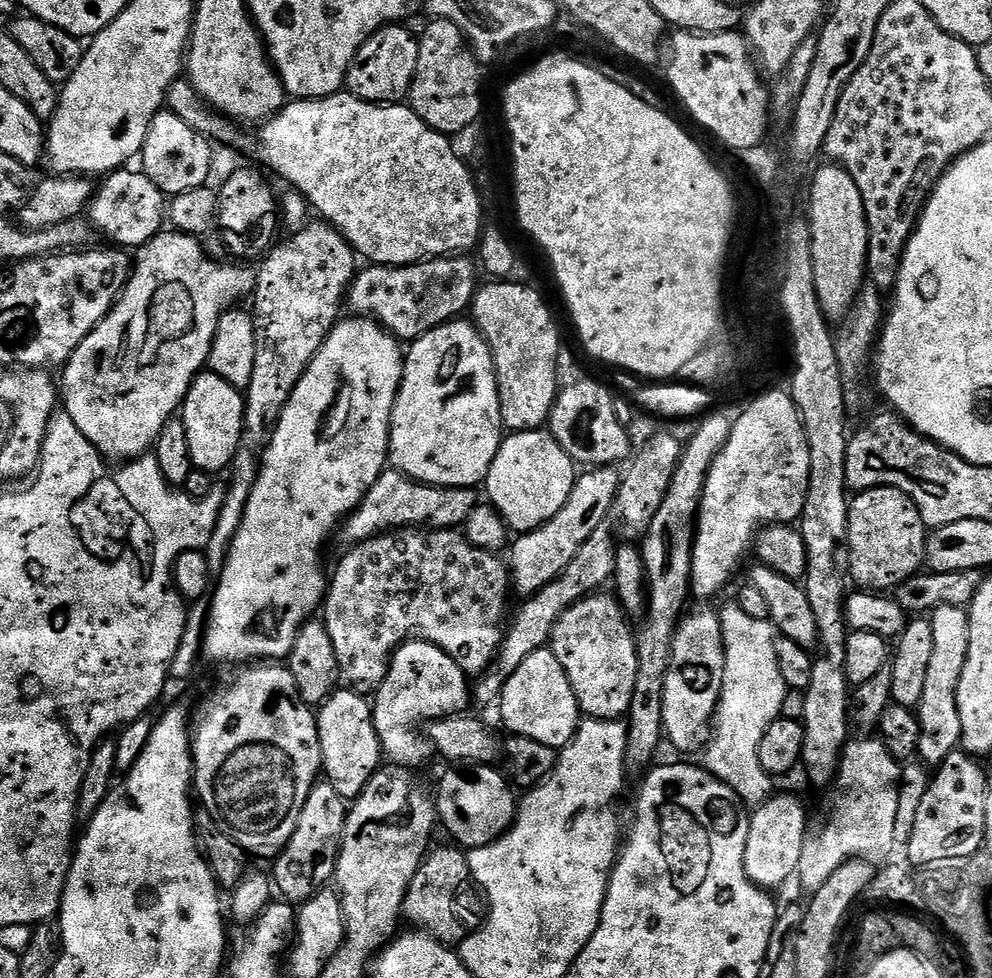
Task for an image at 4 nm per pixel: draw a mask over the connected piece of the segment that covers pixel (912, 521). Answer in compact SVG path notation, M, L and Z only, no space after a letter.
M882 484L878 488L868 488L865 492L856 492L848 505L848 542L846 560L852 563L850 576L857 580L864 590L892 590L917 575L925 567L928 550L929 529L924 522L915 499L904 493L905 489L891 484Z

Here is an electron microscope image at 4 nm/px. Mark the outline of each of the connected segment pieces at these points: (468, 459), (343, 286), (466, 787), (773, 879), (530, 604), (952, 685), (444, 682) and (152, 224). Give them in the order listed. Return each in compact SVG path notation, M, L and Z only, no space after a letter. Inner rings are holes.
M457 318L449 320L446 324L440 324L436 328L431 328L429 332L422 334L417 340L411 341L404 357L404 377L392 407L392 429L388 435L388 455L393 469L403 472L412 480L420 481L421 484L441 487L471 487L476 486L479 480L480 483L487 481L490 466L498 454L501 440L506 435L500 413L500 387L496 381L496 364L492 360L492 352L488 349L488 343L484 340L484 335L480 333L480 329L476 327L475 323L465 320L464 318Z
M327 222L312 223L297 227L293 231L296 233L289 240L281 239L259 261L260 268L258 267L256 272L256 290L250 300L250 313L257 350L254 353L253 373L250 374L250 382L246 389L244 426L249 437L252 435L256 440L261 439L260 441L275 428L276 419L280 417L284 403L288 401L294 386L300 381L300 375L308 369L308 363L315 358L324 344L324 339L332 333L333 326L341 319L339 304L345 299L348 285L352 283L352 278L358 271L357 253L346 237Z
M465 763L452 766L440 780L440 789L434 792L434 803L439 823L453 836L461 849L481 848L494 842L511 828L516 820L518 796L509 777L499 767L490 764Z
M773 794L759 805L751 813L748 821L748 830L744 834L744 869L751 880L760 888L765 890L776 890L779 884L784 884L788 879L797 875L800 859L802 858L802 850L804 849L804 841L810 835L810 827L808 828L808 812L804 809L804 804L796 796L779 796Z
M608 522L599 524L594 530L594 534L590 534L590 538L586 538L586 542L582 542L582 546L578 546L578 554L574 554L574 558L570 558L570 566L566 566L566 570L562 570L562 574L558 574L558 578L554 578L552 582L542 586L542 590L538 590L521 603L524 605L521 606L520 613L513 618L509 628L507 625L506 631L503 633L500 650L496 653L495 660L489 664L488 671L475 681L475 703L476 700L480 704L488 704L491 700L493 703L504 688L504 681L508 679L508 675L514 670L518 670L518 666L522 666L522 662L526 662L526 658L533 650L543 648L551 641L552 631L560 615L569 606L576 604L584 596L601 589L604 583L612 580L618 541L612 537L610 525L611 523Z
M941 604L930 616L934 630L934 651L930 654L930 667L926 670L926 686L918 705L920 717L919 757L930 766L938 766L951 752L962 744L962 714L958 708L958 688L962 682L962 670L966 666L966 654L970 650L970 618L968 608L959 604Z
M405 640L392 653L386 678L374 692L372 717L378 730L381 753L387 759L389 756L392 759L389 761L396 766L413 766L418 763L425 745L421 733L420 736L416 733L416 727L420 723L421 727L429 720L440 720L444 716L461 715L467 709L464 707L468 700L470 704L469 677L458 666L458 662L450 658L450 654L429 640Z
M117 169L103 179L105 181L93 193L88 214L91 223L112 238L113 243L124 248L140 248L163 229L167 219L168 200L164 192L158 190L158 186L141 169L130 169Z

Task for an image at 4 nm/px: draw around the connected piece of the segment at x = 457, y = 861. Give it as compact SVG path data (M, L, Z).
M433 847L428 855L424 857L423 864L414 874L414 878L408 887L408 893L404 899L403 919L409 920L413 929L419 930L425 936L431 936L439 940L441 944L449 946L459 945L469 934L483 926L486 919L486 900L478 891L477 885L473 883L472 871L468 865L467 855L459 847L436 848Z

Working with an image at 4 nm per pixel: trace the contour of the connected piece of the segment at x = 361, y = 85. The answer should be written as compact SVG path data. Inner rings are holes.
M389 24L380 28L360 47L348 68L347 91L371 104L399 104L409 99L418 70L420 42L408 26Z

